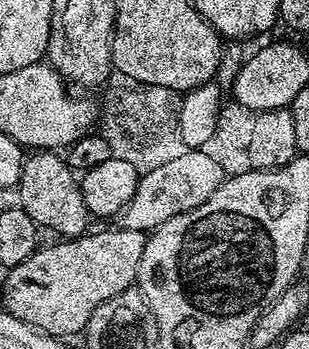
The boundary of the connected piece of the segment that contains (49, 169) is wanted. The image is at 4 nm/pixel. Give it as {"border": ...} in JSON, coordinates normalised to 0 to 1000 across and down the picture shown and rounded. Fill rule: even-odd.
{"border":[[[162,430],[94,438],[78,458],[58,553],[61,590],[78,599],[84,619],[117,633],[120,650],[146,662],[172,659],[181,676],[207,688],[243,688],[288,656],[291,616],[278,573],[265,573],[259,510],[191,438]]]}

